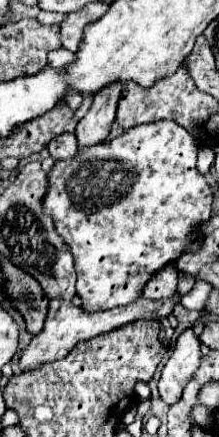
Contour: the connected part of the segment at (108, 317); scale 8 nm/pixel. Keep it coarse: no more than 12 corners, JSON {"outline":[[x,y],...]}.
{"outline":[[176,298],[104,312],[52,300],[20,368],[58,360],[102,332],[138,318],[164,318]]}

